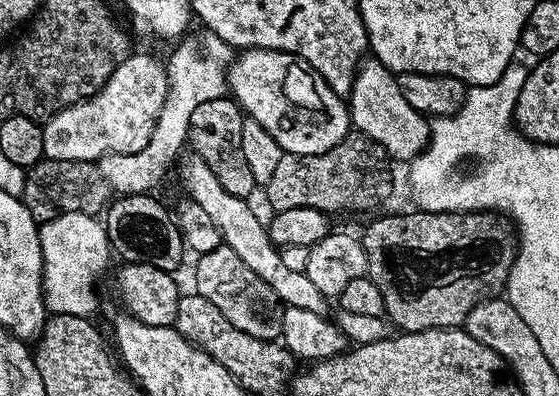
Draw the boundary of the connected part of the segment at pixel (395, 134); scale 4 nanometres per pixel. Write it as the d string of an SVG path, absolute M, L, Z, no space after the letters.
M373 58L359 64L348 97L348 107L351 125L380 146L384 146L391 161L409 162L430 143L430 124L427 117L408 106L404 94L400 94L397 75Z

